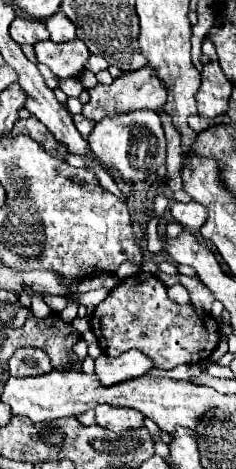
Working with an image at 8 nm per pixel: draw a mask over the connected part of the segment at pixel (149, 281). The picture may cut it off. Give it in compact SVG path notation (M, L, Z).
M144 271L132 275L132 279L122 279L96 307L92 315L92 333L108 357L118 357L136 347L148 355L158 369L174 369L182 363L192 365L206 361L220 341L218 323L210 313L202 311L200 315L194 305L178 305L170 301L164 283L156 275Z

